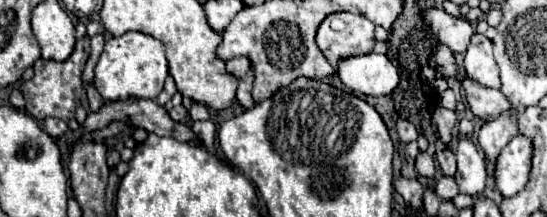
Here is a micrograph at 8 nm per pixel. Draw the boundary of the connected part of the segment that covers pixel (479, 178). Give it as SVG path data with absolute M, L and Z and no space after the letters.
M460 140L458 150L458 172L454 176L460 194L480 196L486 188L486 160L484 154L472 144L472 140Z

